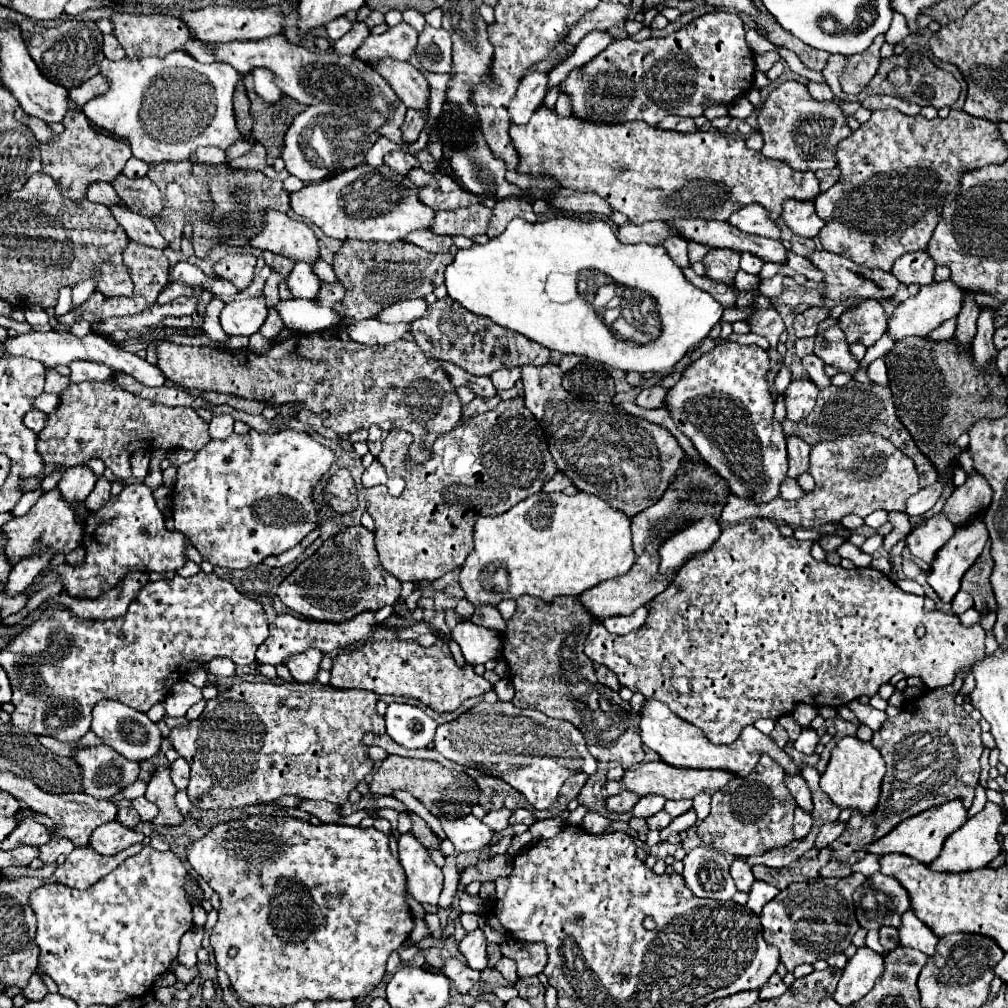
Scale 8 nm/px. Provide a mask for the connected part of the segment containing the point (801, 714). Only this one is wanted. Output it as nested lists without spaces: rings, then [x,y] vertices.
[[[797,704],[797,708],[793,710],[791,716],[793,716],[801,726],[809,726],[811,720],[817,716],[817,708],[807,706],[807,704]]]

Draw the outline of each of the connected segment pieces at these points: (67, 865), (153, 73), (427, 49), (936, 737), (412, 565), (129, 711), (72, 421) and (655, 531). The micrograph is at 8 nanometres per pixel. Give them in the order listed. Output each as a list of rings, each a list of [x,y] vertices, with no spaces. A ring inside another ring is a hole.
[[[135,844],[117,856],[101,856],[91,848],[75,848],[53,872],[53,882],[85,890],[115,870],[127,856],[137,854],[141,848],[143,844]]]
[[[177,50],[163,58],[141,54],[137,54],[135,58],[125,56],[123,60],[105,58],[99,62],[99,74],[109,80],[109,90],[103,96],[87,102],[81,110],[91,120],[91,124],[95,124],[105,134],[129,142],[133,156],[143,162],[181,162],[189,158],[197,150],[197,146],[219,146],[227,150],[229,144],[241,138],[239,130],[235,128],[231,102],[239,74],[229,64],[197,64],[195,58],[191,58],[183,50]]]
[[[427,24],[419,34],[415,52],[423,70],[437,74],[451,72],[451,34],[443,28],[431,28]]]
[[[957,678],[951,686],[927,690],[923,696],[909,700],[909,706],[899,716],[887,718],[883,728],[873,734],[871,744],[877,746],[887,764],[879,806],[869,816],[859,816],[859,812],[851,814],[845,832],[831,844],[833,860],[829,860],[829,864],[821,870],[821,876],[849,876],[851,866],[867,856],[867,852],[863,852],[867,844],[883,838],[899,822],[911,816],[957,798],[965,804],[965,808],[971,808],[984,746],[978,722],[963,710],[963,706],[955,704],[955,696],[961,692],[961,686],[963,680]]]
[[[523,398],[499,402],[497,408],[471,418],[467,424],[459,426],[437,438],[431,458],[423,464],[409,460],[407,450],[413,436],[405,430],[391,430],[383,440],[383,450],[377,460],[383,464],[389,476],[401,476],[405,480],[405,490],[401,496],[391,496],[387,486],[369,488],[367,512],[377,524],[375,546],[383,568],[393,574],[399,582],[417,582],[417,580],[437,580],[443,574],[459,568],[469,552],[473,550],[473,524],[477,516],[497,516],[507,512],[517,502],[533,496],[543,488],[547,480],[557,474],[557,466],[547,450],[545,434],[539,428],[539,422],[529,414],[523,404]]]
[[[103,700],[93,708],[93,724],[91,730],[95,732],[95,736],[101,738],[103,744],[111,746],[115,752],[119,752],[121,756],[133,760],[133,762],[145,762],[151,760],[159,750],[161,750],[161,740],[163,734],[157,728],[157,724],[153,724],[147,714],[141,714],[117,700]]]
[[[111,378],[81,384],[71,382],[69,388],[59,394],[57,410],[47,414],[45,428],[37,434],[37,452],[41,452],[41,458],[45,460],[43,476],[99,458],[117,480],[129,480],[132,476],[130,456],[135,450],[179,448],[197,452],[209,440],[207,424],[193,408],[153,404],[129,394]]]
[[[685,456],[683,462],[685,462],[685,476],[681,476],[681,480],[675,480],[665,490],[661,500],[657,500],[651,508],[647,508],[645,512],[639,512],[631,520],[633,552],[637,554],[633,568],[625,576],[617,580],[601,582],[599,586],[579,596],[583,606],[595,618],[603,620],[609,616],[635,612],[639,606],[647,606],[671,582],[671,580],[657,580],[657,568],[661,562],[661,558],[657,556],[657,548],[661,548],[661,540],[665,540],[665,536],[669,536],[669,532],[673,532],[677,524],[685,524],[685,520],[701,520],[701,516],[717,516],[717,520],[721,518],[721,508],[727,504],[727,496],[731,494],[725,480],[711,466],[695,464],[689,456]]]

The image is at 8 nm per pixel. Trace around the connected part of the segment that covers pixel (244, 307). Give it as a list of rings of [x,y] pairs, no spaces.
[[[247,298],[229,302],[223,308],[219,322],[227,336],[251,336],[259,332],[265,318],[267,318],[265,304],[259,302],[257,298]]]

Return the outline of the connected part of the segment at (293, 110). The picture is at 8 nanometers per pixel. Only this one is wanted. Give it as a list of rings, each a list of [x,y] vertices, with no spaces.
[[[249,74],[245,76],[245,86],[251,100],[251,116],[255,120],[251,134],[259,144],[267,148],[267,164],[273,164],[273,160],[281,156],[287,126],[305,106],[287,96],[281,98],[279,104],[265,104],[261,96],[257,96],[257,92],[253,90]]]

